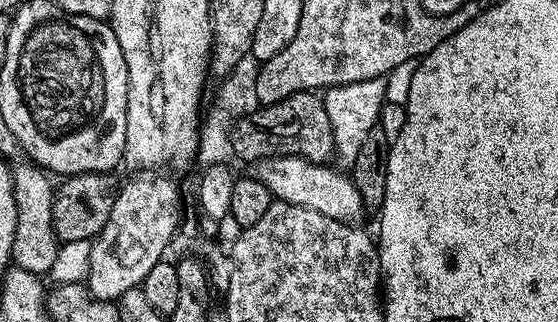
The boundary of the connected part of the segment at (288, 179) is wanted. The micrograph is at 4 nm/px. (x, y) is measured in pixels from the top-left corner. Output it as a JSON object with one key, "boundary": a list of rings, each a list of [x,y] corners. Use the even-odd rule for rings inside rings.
{"boundary":[[[265,157],[264,160],[255,162],[254,177],[272,192],[275,200],[330,215],[330,219],[355,222],[355,217],[365,212],[362,195],[358,195],[351,176],[344,174],[343,177],[330,166],[328,163],[308,161],[305,157]]]}

